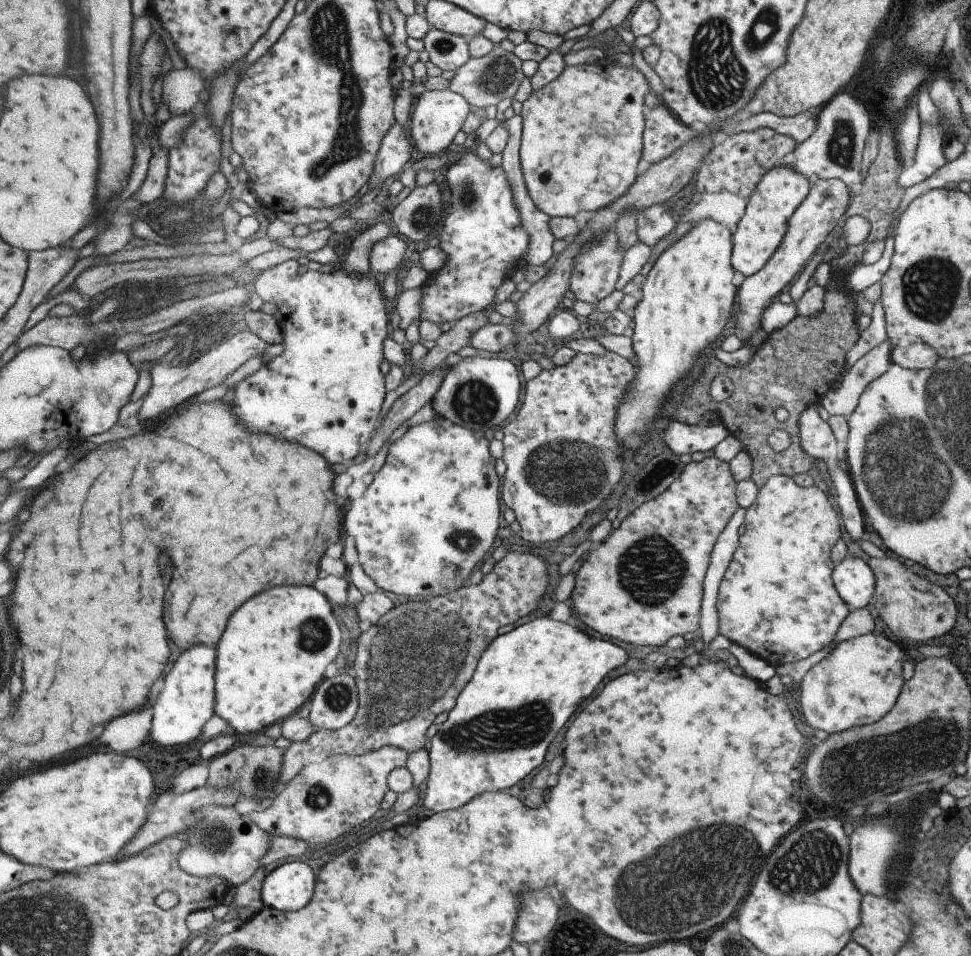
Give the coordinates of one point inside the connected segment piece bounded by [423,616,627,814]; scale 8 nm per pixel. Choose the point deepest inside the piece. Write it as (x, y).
(530, 681)

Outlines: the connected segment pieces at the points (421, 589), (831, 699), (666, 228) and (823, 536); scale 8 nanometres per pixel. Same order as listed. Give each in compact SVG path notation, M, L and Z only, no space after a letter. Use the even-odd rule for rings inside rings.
M437 416L437 420L425 422L425 424L411 424L409 432L395 442L395 446L389 448L387 458L383 468L373 476L373 484L367 486L365 494L357 500L353 500L349 506L349 512L345 516L345 530L349 536L355 538L355 548L359 552L359 562L363 572L377 584L379 590L387 590L399 596L409 596L409 598L437 598L437 596L447 596L459 588L465 586L465 582L469 580L469 576L473 574L473 570L477 568L477 564L481 564L485 558L489 558L487 554L491 552L493 544L499 540L499 528L501 528L501 478L495 470L495 462L497 458L491 454L491 442L487 440L485 432L479 430L469 430L465 426L455 424L453 420L447 420L445 416Z
M867 634L867 636L859 636L859 638L845 640L845 642L837 644L821 662L811 666L805 672L801 684L797 684L797 688L799 688L799 708L801 708L803 718L807 720L807 724L811 728L823 730L829 736L831 734L841 734L841 732L851 730L851 728L861 728L861 726L875 724L895 706L895 702L901 694L901 686L905 682L901 678L901 664L903 662L905 662L903 650L897 648L891 640L887 640L883 636Z
M665 204L661 206L651 206L651 208L645 208L641 212L637 212L637 218L635 218L635 234L637 234L637 242L641 244L647 244L649 248L657 246L665 236L669 236L673 230L675 230L675 222L671 218L671 214L667 212L667 208L663 208Z
M771 476L757 492L755 502L745 510L743 534L739 536L739 544L719 584L719 634L725 636L731 644L743 646L775 668L785 662L803 660L813 652L829 646L835 638L835 632L849 614L849 606L831 584L831 570L835 564L831 564L829 552L831 546L839 540L841 532L837 512L821 490L815 486L801 488L793 478L787 476Z

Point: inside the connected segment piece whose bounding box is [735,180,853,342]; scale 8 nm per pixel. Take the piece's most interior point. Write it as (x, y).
(827, 201)

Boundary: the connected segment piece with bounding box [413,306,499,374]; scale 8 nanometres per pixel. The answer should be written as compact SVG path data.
M491 306L485 312L477 312L477 314L471 314L471 316L463 318L463 320L455 322L455 326L437 340L437 346L433 350L429 350L427 356L419 364L413 366L413 372L415 370L425 370L427 374L431 374L433 368L437 368L449 354L459 352L461 348L469 346L475 332L489 326L489 312L493 314L493 312L499 312L499 310L495 306Z

